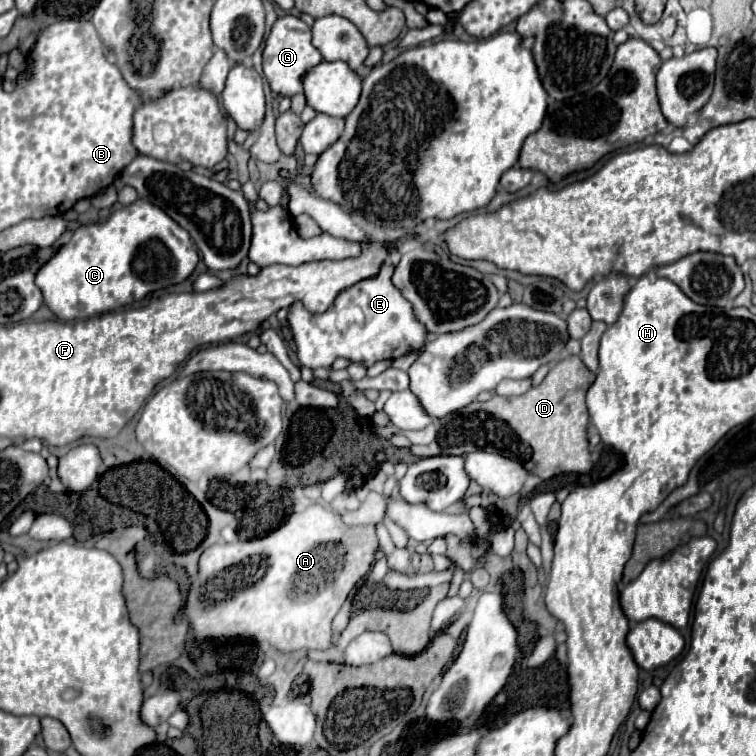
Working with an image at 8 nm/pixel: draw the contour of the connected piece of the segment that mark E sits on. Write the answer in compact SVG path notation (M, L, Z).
M384 263L377 277L365 279L341 291L335 299L335 305L331 305L325 313L309 313L303 303L289 307L289 325L297 343L297 357L301 367L331 367L331 363L339 357L371 367L377 361L397 359L421 349L429 333L415 319L411 305L393 285L393 272L394 267Z

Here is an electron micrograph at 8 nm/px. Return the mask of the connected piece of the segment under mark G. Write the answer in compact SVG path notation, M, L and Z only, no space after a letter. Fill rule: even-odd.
M287 15L275 21L271 35L267 37L267 45L263 49L263 71L273 93L279 93L283 97L303 93L303 75L321 61L321 53L311 43L311 29L299 17Z

